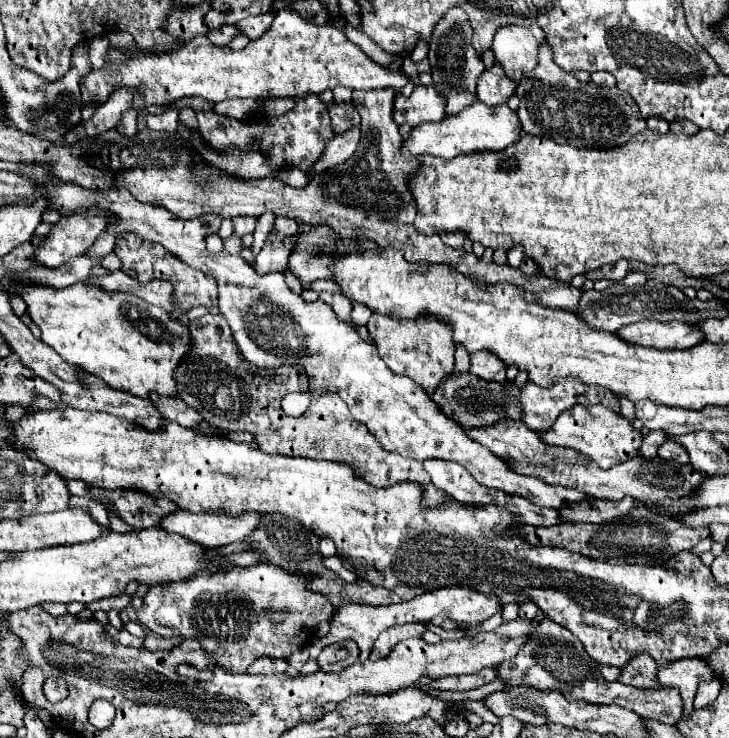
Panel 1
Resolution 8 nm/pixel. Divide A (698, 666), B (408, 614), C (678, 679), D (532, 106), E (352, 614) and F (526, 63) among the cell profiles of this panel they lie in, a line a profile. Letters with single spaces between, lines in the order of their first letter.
A C
B E
D
F

